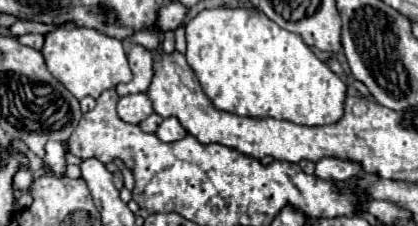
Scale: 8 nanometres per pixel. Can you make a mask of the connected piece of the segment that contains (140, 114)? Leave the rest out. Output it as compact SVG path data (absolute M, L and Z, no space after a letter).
M145 93L125 95L117 103L117 113L125 123L137 125L153 113L153 105L151 105L151 99Z

